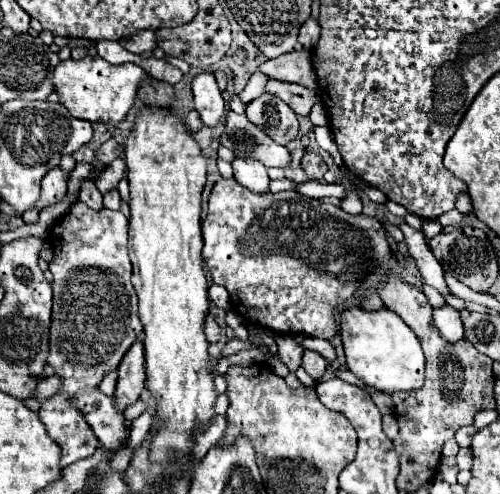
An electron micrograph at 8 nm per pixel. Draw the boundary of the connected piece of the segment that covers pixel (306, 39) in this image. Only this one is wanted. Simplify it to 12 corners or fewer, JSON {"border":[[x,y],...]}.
{"border":[[308,18],[298,34],[298,42],[312,50],[320,38],[320,26]]}

